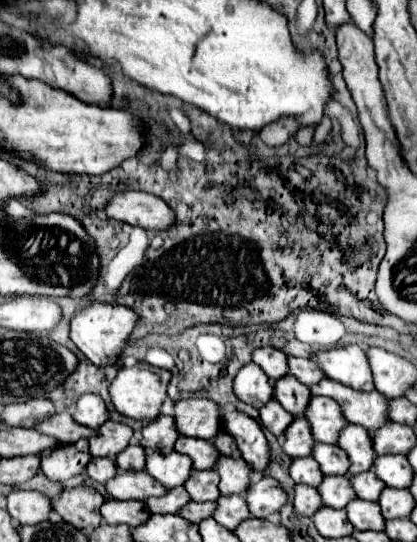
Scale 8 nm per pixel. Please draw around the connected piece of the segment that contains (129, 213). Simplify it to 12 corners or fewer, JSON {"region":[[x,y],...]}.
{"region":[[123,192],[109,218],[145,230],[169,230],[175,212],[147,192]]}

